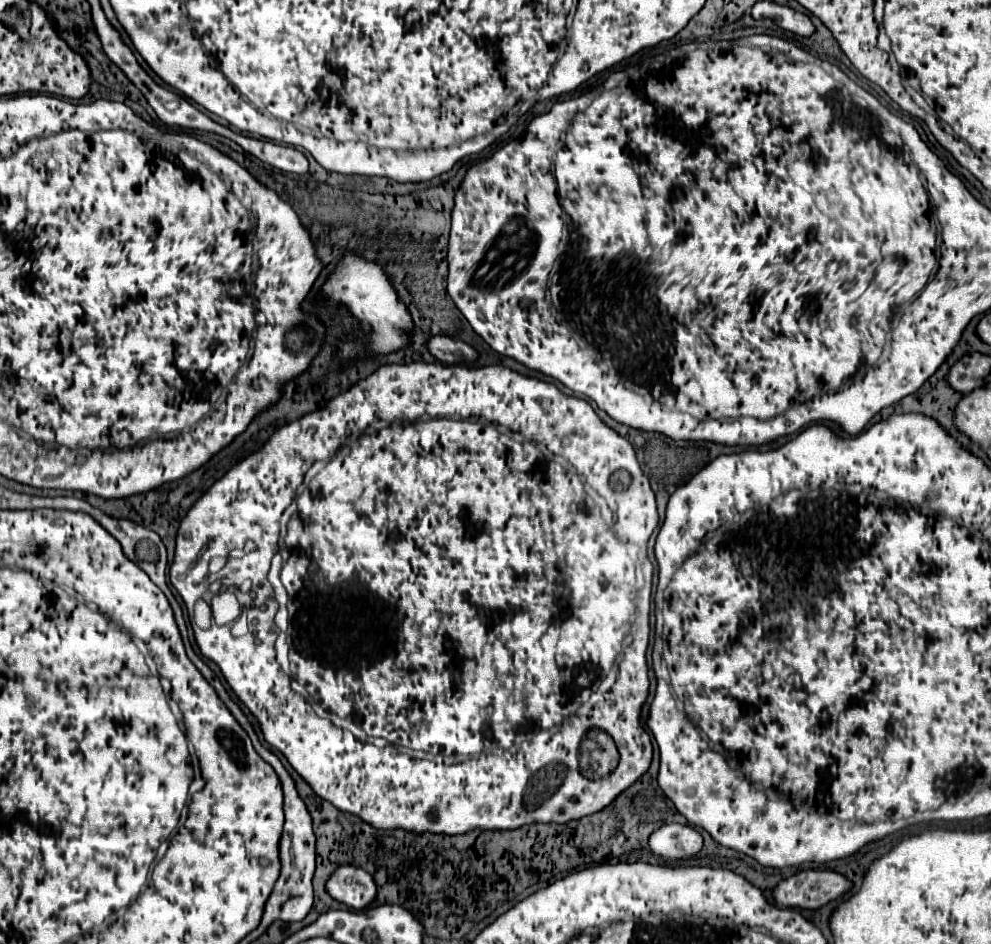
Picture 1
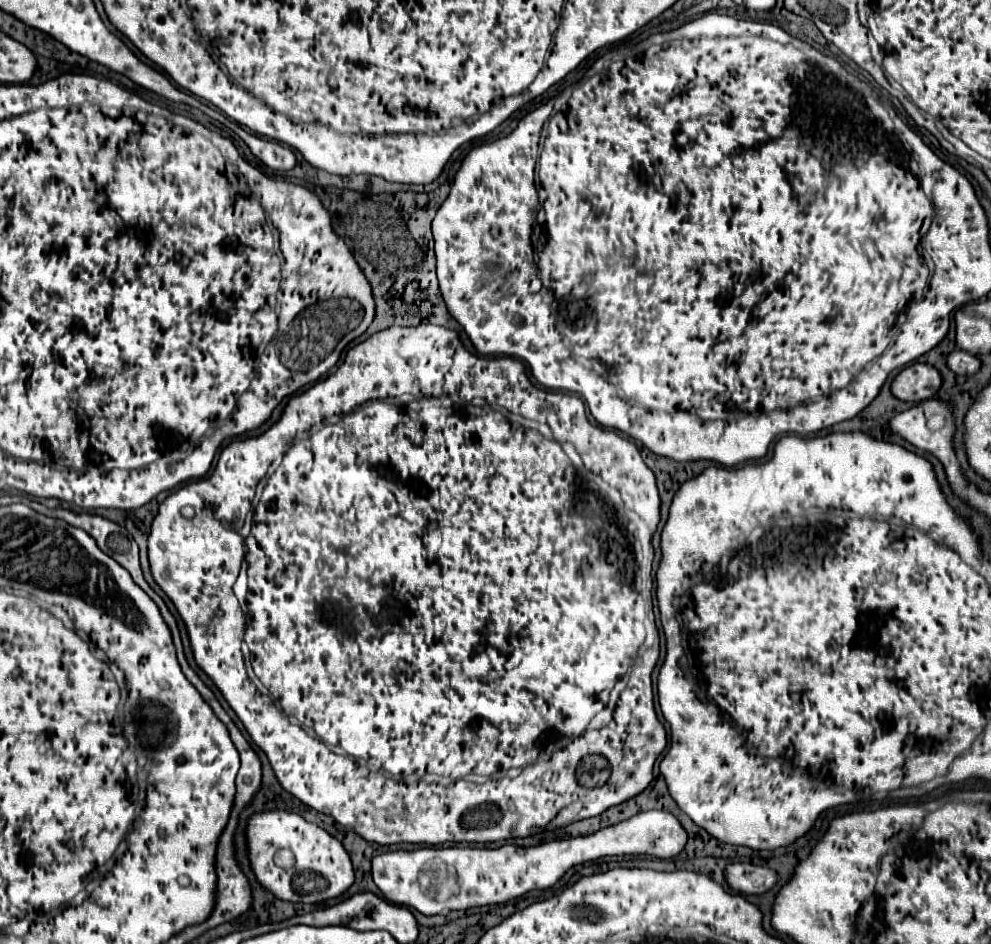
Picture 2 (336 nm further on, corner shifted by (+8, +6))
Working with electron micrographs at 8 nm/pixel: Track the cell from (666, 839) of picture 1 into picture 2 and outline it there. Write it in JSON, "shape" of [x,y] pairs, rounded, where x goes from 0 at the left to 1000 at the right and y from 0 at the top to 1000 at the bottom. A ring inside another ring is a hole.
{"shape":[[[651,859],[598,885],[548,893],[542,897],[510,894],[499,899],[481,897],[431,897],[419,901],[395,901],[376,910],[376,933],[384,946],[401,959],[417,961],[427,969],[443,969],[449,963],[463,965],[495,957],[510,957],[536,942],[552,942],[578,918],[609,907],[681,909],[693,893],[693,880],[673,859]]]}

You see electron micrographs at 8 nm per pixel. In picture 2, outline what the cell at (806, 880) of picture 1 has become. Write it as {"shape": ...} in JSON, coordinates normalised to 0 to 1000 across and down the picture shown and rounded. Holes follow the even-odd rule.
{"shape":[[[738,914],[732,923],[734,935],[748,948],[768,948],[784,938],[786,927],[776,918],[756,914]]]}

